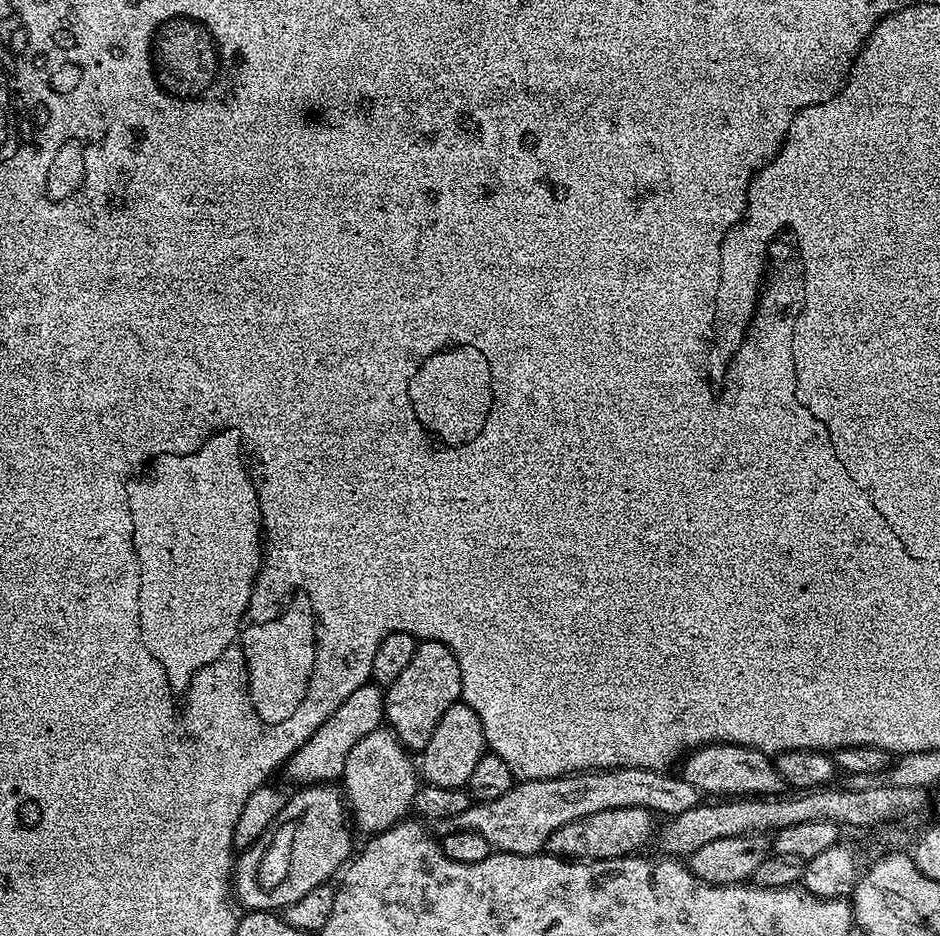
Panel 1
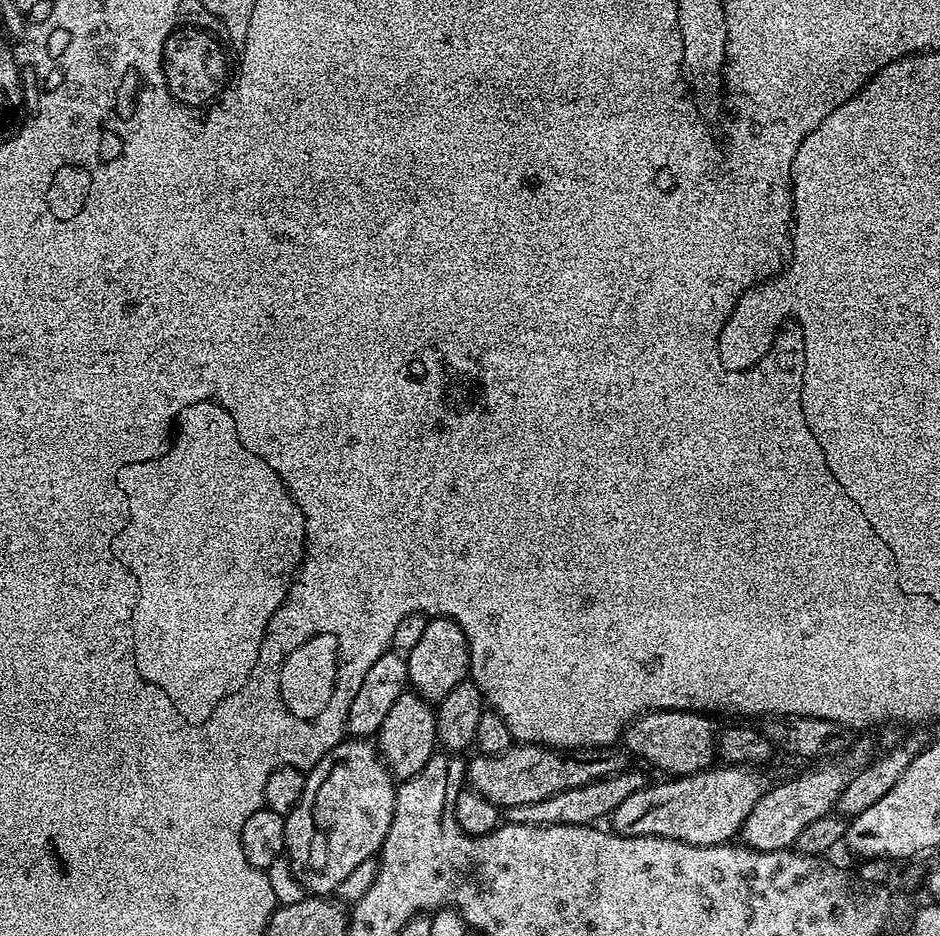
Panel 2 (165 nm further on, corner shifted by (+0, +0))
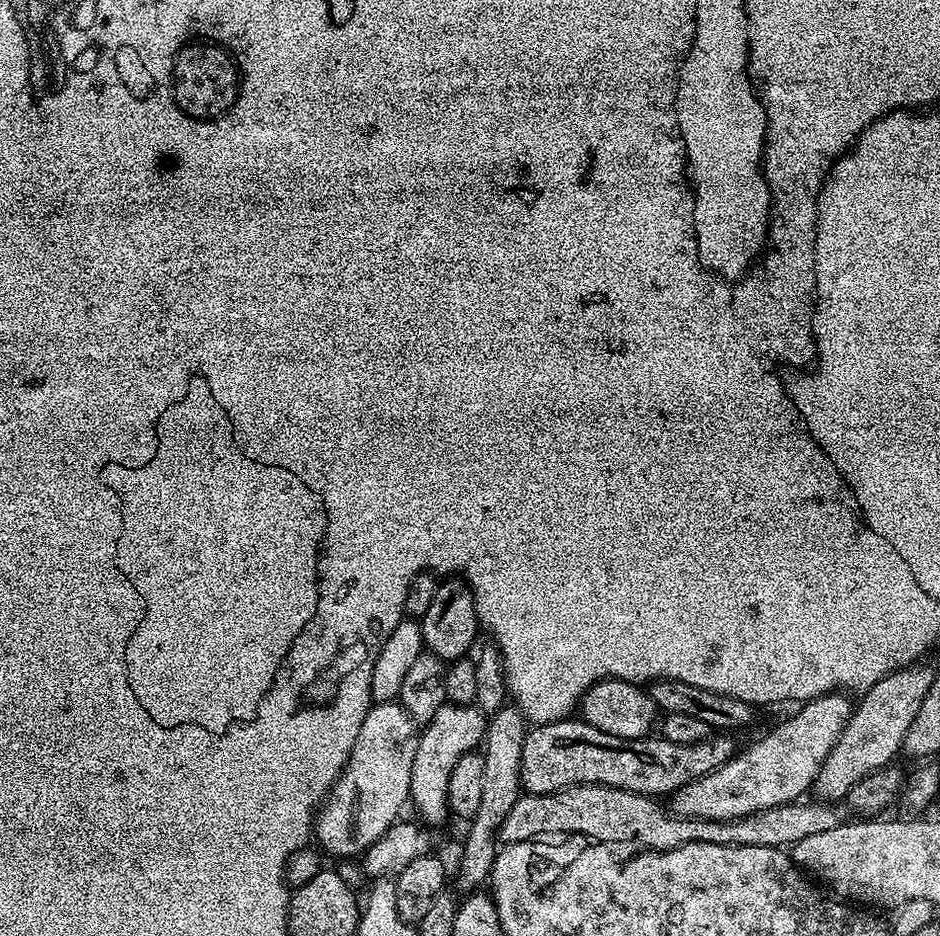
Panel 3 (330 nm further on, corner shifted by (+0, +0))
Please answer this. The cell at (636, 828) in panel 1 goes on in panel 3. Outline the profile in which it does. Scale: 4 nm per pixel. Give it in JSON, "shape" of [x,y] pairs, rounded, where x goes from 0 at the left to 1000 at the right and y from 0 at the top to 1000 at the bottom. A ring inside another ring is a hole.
{"shape":[[[893,738],[882,739],[869,748],[850,753],[839,769],[834,769],[818,786],[801,793],[797,799],[788,798],[764,823],[726,840],[713,851],[714,866],[721,872],[744,876],[784,876],[823,861],[850,856],[855,845],[868,835],[879,806],[887,801],[898,779],[898,770],[904,768],[909,755],[901,743]]]}

